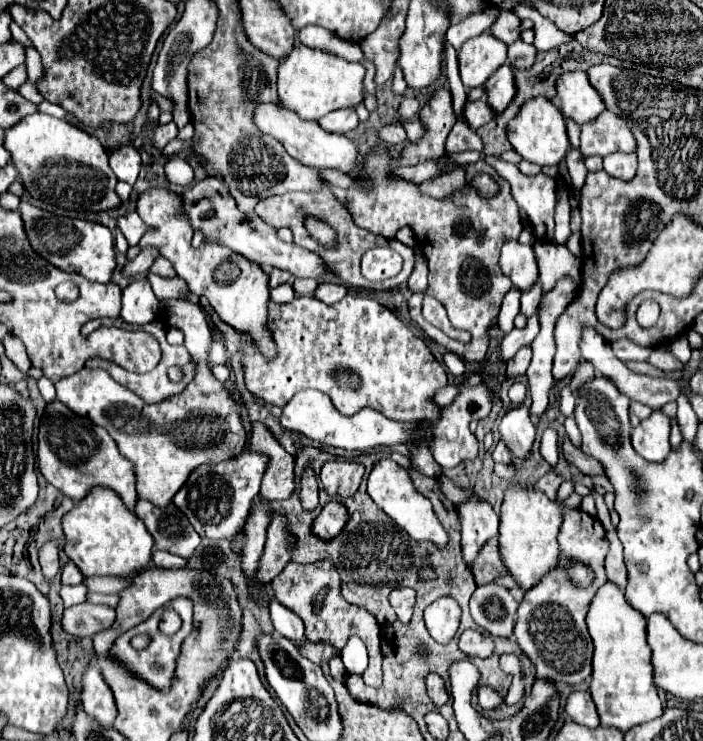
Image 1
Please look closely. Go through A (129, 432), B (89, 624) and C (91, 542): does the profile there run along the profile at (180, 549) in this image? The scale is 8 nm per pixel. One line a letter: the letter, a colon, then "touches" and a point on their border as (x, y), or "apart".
A: touches (154, 504)
B: apart
C: touches (146, 527)

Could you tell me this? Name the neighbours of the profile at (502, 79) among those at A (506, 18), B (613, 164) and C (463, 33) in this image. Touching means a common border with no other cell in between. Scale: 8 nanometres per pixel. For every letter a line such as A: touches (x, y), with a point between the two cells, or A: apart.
A: apart
B: apart
C: apart

